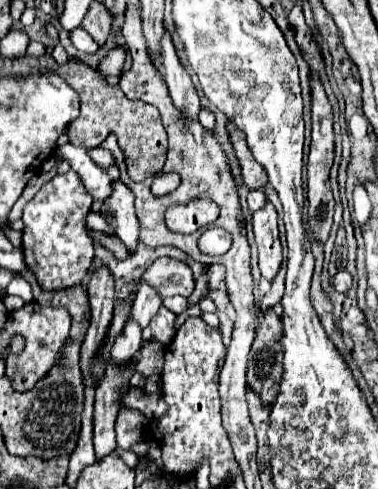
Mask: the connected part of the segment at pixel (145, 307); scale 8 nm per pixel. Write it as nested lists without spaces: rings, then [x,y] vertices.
[[[140,284],[138,296],[136,296],[134,306],[132,306],[134,320],[138,320],[138,324],[142,324],[142,328],[146,328],[150,324],[150,320],[154,318],[154,314],[158,312],[160,306],[162,306],[160,294],[152,286]]]

